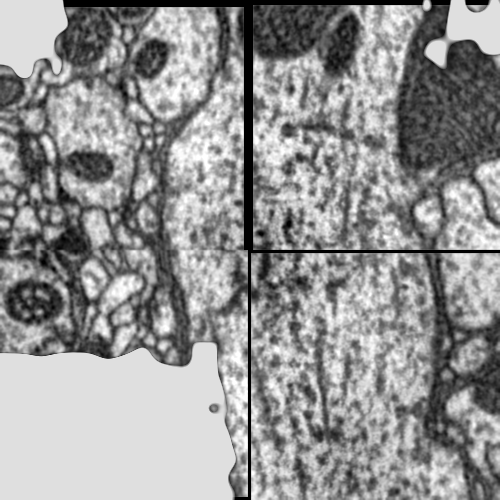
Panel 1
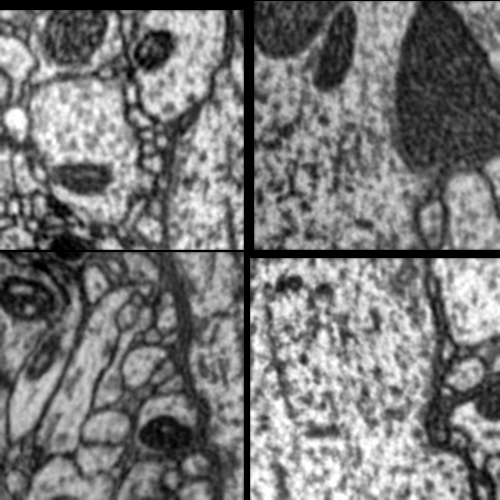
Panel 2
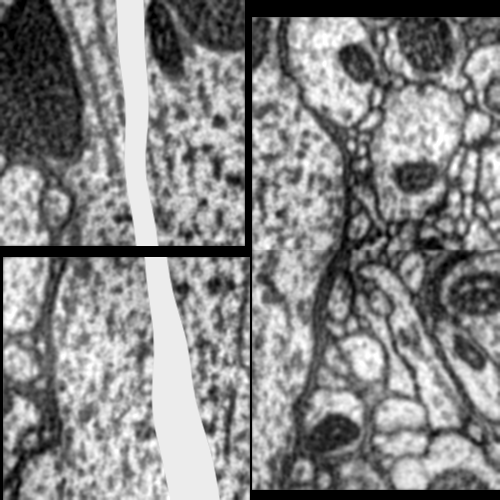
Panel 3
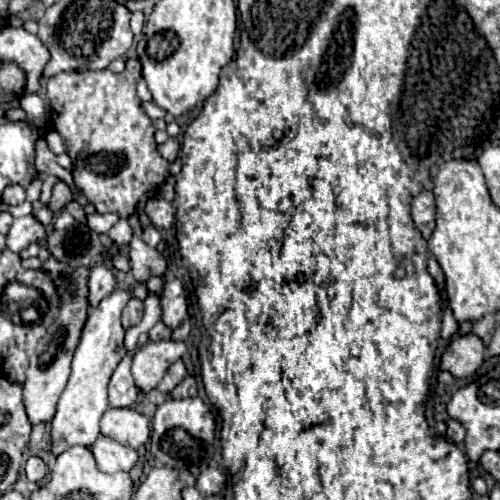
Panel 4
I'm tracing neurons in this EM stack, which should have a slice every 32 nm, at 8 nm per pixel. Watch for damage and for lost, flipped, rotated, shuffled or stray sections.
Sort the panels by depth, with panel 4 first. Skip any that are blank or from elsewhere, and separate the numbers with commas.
4, 2, 3, 1

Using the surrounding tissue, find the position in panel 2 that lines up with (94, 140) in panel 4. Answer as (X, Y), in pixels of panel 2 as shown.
(76, 155)

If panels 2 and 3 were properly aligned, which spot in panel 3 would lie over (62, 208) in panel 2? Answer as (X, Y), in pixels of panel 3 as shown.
(432, 209)

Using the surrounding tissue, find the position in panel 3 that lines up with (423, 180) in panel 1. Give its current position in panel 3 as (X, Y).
(59, 169)

